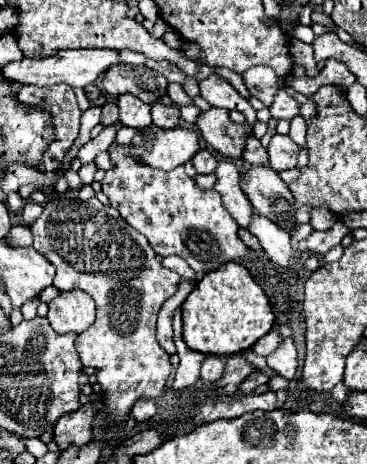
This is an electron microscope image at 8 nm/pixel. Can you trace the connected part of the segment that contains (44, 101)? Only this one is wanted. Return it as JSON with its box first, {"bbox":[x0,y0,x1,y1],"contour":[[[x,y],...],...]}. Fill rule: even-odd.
{"bbox":[16,85,80,171],"contour":[[[22,85],[16,93],[16,101],[22,107],[36,107],[42,111],[48,111],[52,117],[52,125],[54,125],[54,141],[50,141],[42,161],[38,163],[40,171],[56,171],[62,165],[62,159],[66,155],[66,151],[72,147],[74,139],[78,137],[78,129],[80,129],[80,107],[76,103],[76,95],[72,91],[70,85],[52,85],[52,87],[36,87],[36,85]]]}

